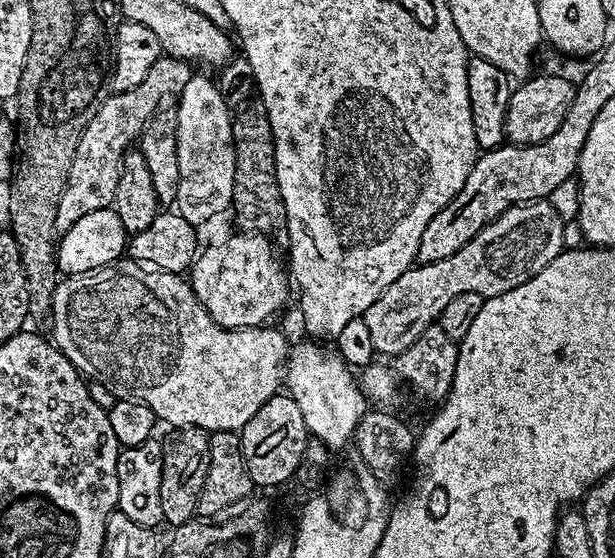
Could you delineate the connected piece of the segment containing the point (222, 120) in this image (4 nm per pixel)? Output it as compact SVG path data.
M199 73L192 74L188 84L175 105L175 120L177 121L177 157L181 174L181 185L175 202L177 213L190 224L201 227L203 223L227 211L230 208L233 195L233 181L236 173L235 145L232 142L231 108L225 103L216 82Z

